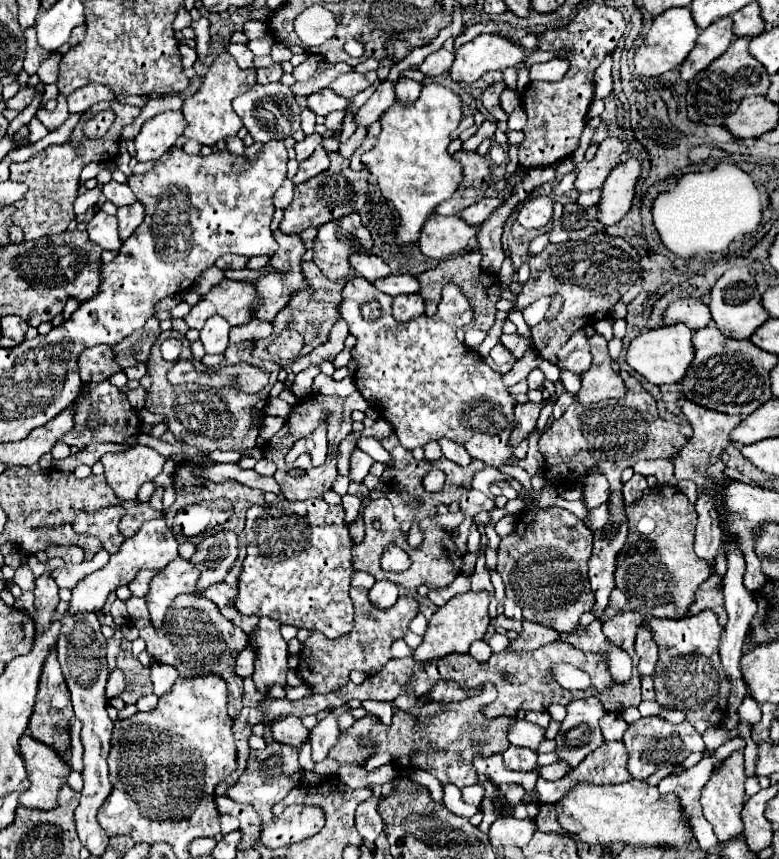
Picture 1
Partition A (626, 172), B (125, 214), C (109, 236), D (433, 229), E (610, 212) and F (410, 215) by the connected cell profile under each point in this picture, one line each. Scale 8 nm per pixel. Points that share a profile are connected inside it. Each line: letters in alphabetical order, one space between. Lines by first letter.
A E
B
C
D
F

